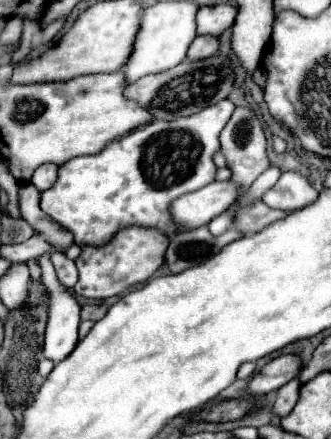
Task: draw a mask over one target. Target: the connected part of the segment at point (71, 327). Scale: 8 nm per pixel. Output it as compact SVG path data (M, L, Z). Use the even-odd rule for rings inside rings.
M50 262L42 264L42 282L50 296L48 324L44 334L44 356L52 362L60 362L74 350L78 342L80 304L76 302L74 294L58 282Z

